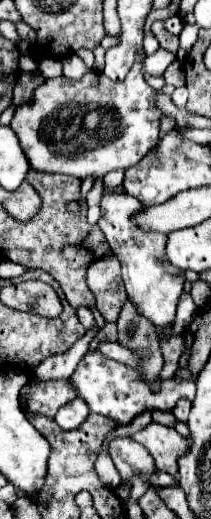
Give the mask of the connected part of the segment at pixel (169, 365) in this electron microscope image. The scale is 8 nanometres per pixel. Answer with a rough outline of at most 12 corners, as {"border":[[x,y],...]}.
{"border":[[182,336],[164,342],[164,368],[160,378],[168,378],[176,372],[184,346]]}

